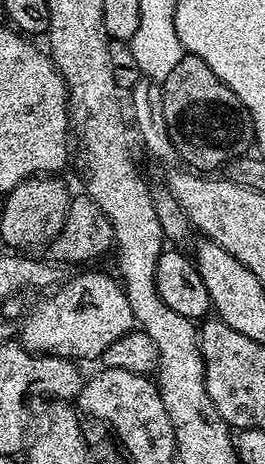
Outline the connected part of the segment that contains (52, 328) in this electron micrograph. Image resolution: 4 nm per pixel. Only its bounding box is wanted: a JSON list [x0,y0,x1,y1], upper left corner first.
[18,270,137,359]

